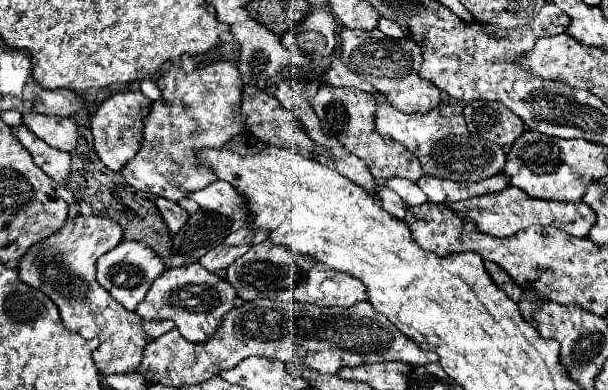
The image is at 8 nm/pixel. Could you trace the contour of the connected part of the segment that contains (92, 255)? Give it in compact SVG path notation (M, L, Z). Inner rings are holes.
M79 216L75 218L75 222L67 220L65 226L57 230L55 236L49 236L43 242L37 242L19 262L19 278L25 284L45 292L51 300L55 300L67 330L77 332L77 326L85 326L87 338L99 338L99 350L93 354L93 358L97 368L103 374L133 372L137 364L141 362L143 348L151 340L163 336L175 326L171 320L149 322L149 320L143 320L139 314L125 310L97 282L95 278L97 258L113 250L121 242L121 238L123 238L123 232L117 222L109 218L101 218L101 216ZM77 280L83 280L89 288L85 292L75 294L73 288Z

